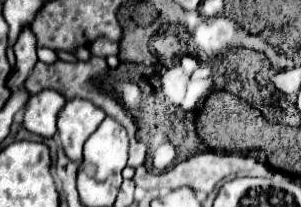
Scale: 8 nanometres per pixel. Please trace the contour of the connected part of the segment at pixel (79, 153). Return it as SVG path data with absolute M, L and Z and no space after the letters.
M83 99L67 101L59 115L57 127L63 151L71 161L75 163L83 161L83 145L97 131L105 117L107 117L105 111L97 109L91 101Z

